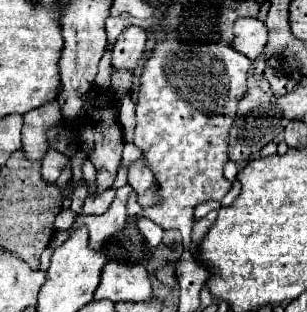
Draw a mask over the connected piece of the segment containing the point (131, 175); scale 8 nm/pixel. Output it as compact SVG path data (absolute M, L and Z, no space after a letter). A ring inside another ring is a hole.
M138 159L128 166L128 184L137 191L137 195L147 193L155 184L150 167L142 159ZM143 173L147 173L147 177Z

